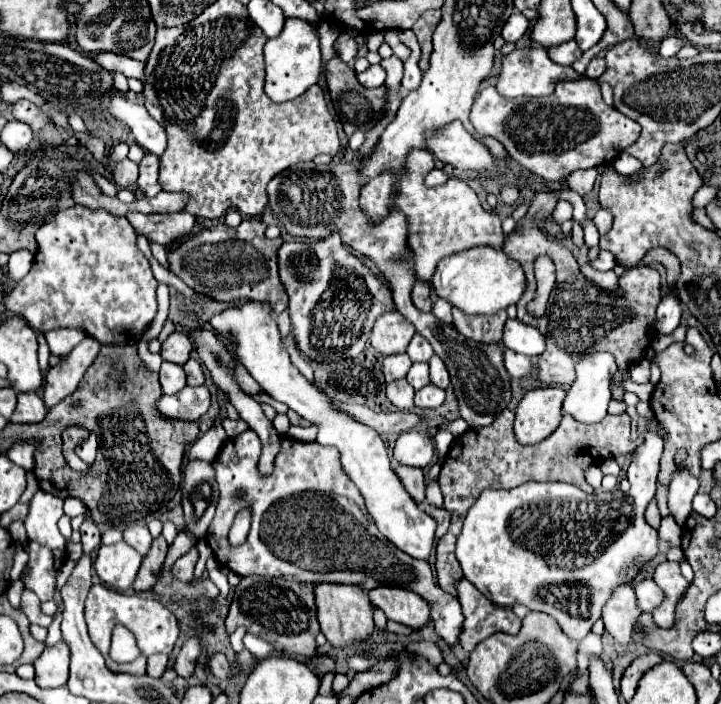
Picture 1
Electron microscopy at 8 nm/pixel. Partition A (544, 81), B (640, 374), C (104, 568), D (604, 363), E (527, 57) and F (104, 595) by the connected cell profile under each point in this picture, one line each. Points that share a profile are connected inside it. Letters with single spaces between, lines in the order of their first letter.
A E
B
C
D
F

